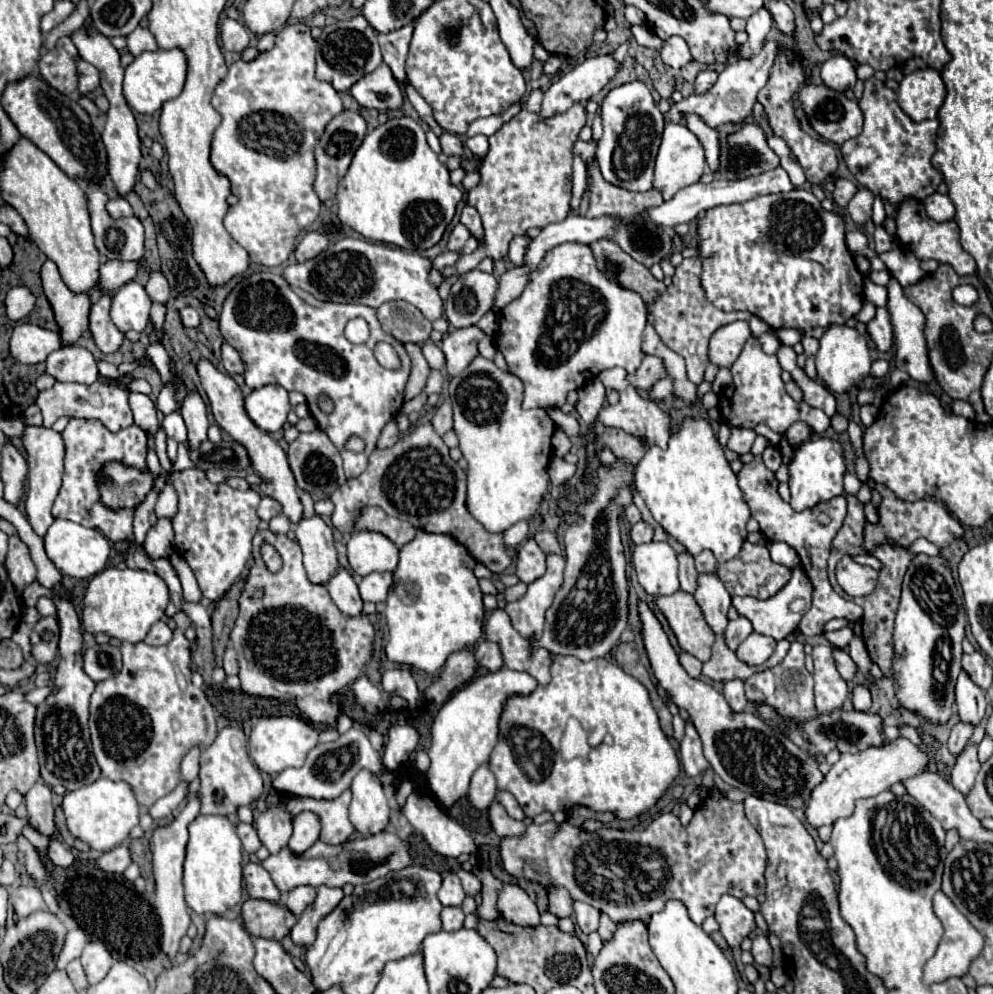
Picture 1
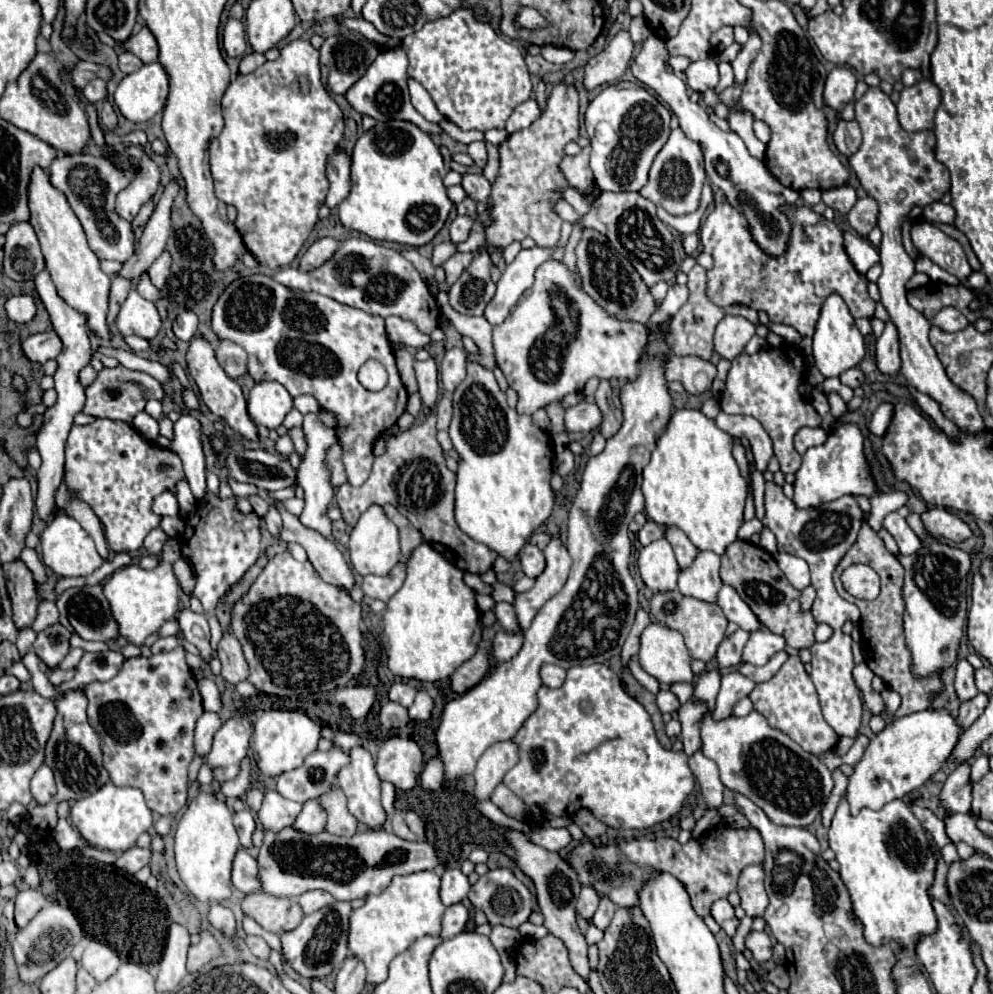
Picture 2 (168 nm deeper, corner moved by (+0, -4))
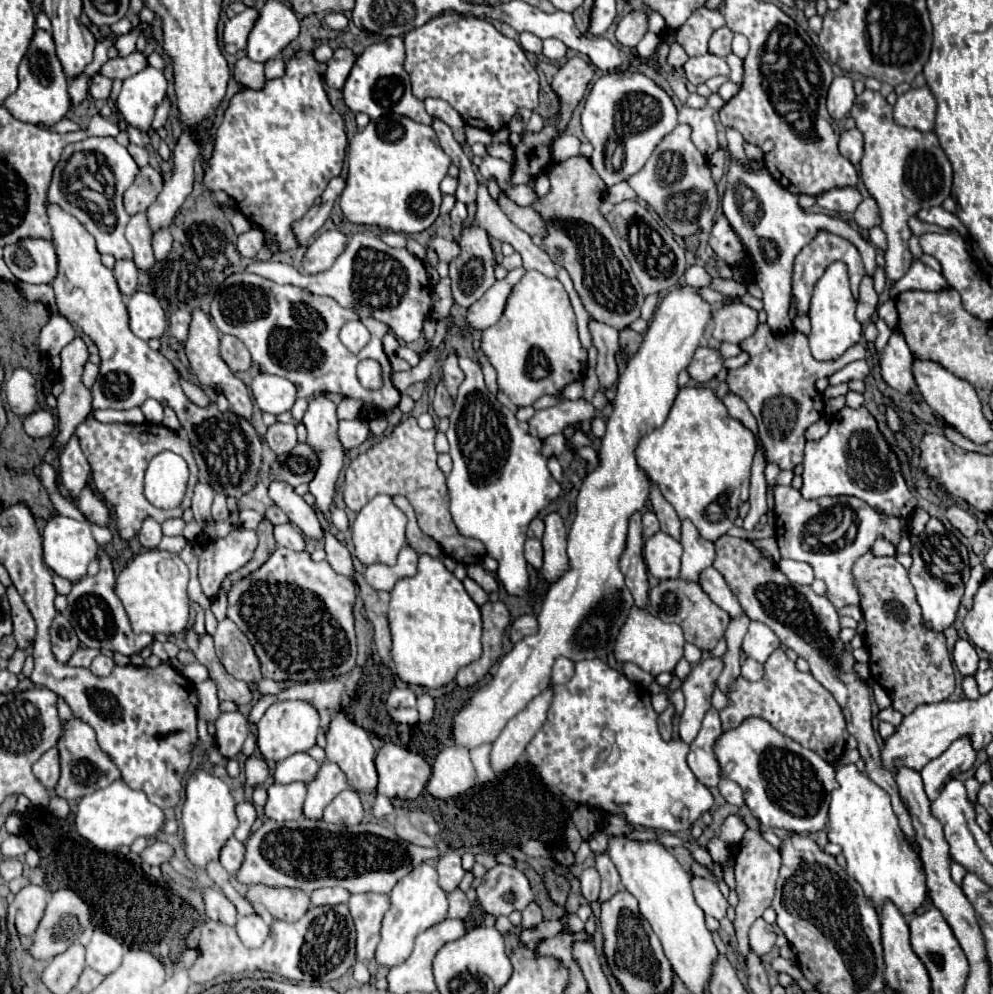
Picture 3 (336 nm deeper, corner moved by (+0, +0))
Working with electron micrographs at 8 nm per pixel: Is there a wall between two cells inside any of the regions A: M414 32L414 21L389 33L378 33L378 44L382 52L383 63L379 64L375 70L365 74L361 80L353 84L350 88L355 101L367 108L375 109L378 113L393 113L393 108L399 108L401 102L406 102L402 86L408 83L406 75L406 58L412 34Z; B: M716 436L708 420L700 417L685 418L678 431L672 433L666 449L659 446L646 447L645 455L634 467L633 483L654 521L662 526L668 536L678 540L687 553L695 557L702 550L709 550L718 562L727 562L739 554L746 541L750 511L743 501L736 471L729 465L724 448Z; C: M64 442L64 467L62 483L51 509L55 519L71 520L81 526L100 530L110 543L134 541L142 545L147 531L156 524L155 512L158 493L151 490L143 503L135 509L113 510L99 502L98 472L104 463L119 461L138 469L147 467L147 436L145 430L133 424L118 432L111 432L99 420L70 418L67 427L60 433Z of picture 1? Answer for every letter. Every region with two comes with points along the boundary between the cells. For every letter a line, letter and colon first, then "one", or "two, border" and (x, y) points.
A: two, border (383, 63), (392, 74), (401, 86)
B: one
C: two, border (134, 509), (132, 520), (133, 539)

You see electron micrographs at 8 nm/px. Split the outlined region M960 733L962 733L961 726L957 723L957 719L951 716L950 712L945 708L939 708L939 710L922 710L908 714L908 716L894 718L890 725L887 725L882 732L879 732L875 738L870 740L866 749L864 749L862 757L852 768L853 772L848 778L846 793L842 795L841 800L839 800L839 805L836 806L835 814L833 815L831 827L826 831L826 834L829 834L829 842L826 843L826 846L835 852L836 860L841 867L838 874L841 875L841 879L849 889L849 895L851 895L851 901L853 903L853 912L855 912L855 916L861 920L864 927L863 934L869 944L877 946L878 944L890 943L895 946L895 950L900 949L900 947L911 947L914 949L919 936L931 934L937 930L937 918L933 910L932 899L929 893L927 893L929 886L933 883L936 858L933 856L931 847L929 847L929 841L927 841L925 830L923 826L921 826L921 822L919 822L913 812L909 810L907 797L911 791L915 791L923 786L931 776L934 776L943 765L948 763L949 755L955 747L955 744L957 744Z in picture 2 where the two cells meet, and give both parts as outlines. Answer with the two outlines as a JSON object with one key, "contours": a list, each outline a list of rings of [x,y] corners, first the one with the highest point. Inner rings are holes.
{"contours":[[[[945,708],[922,710],[894,718],[890,725],[870,740],[862,757],[852,768],[845,793],[851,814],[857,815],[864,808],[879,810],[892,800],[907,800],[911,791],[923,786],[948,763],[960,733],[961,726],[957,719]]],[[[842,795],[839,805],[826,834],[829,834],[828,848],[835,852],[840,864],[838,874],[845,882],[851,895],[853,912],[861,920],[864,927],[864,937],[869,944],[890,943],[895,950],[900,947],[914,949],[919,936],[931,934],[937,930],[937,918],[933,910],[932,899],[927,893],[935,873],[936,858],[933,856],[929,841],[921,822],[909,810],[907,800],[896,799],[887,802],[879,810],[861,809],[857,815],[850,812],[846,795]]]]}

